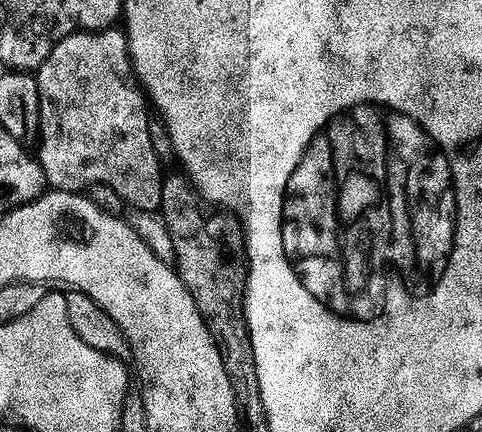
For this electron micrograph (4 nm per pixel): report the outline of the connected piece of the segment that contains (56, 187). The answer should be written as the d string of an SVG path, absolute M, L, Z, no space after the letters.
M114 25L104 27L101 31L72 31L67 37L54 42L51 53L41 62L35 74L39 89L39 115L37 118L39 138L36 140L38 143L37 148L35 147L35 154L45 174L46 184L54 191L75 191L78 193L84 192L96 183L111 185L111 189L115 189L115 193L119 193L119 197L123 197L123 201L130 208L138 211L157 211L161 206L161 180L163 178L161 163L163 163L163 159L162 156L155 153L155 149L151 145L151 133L147 129L151 111L149 112L145 108L147 96L139 86L136 75L133 74L133 63L129 59L129 38L125 35L124 30L120 26Z

